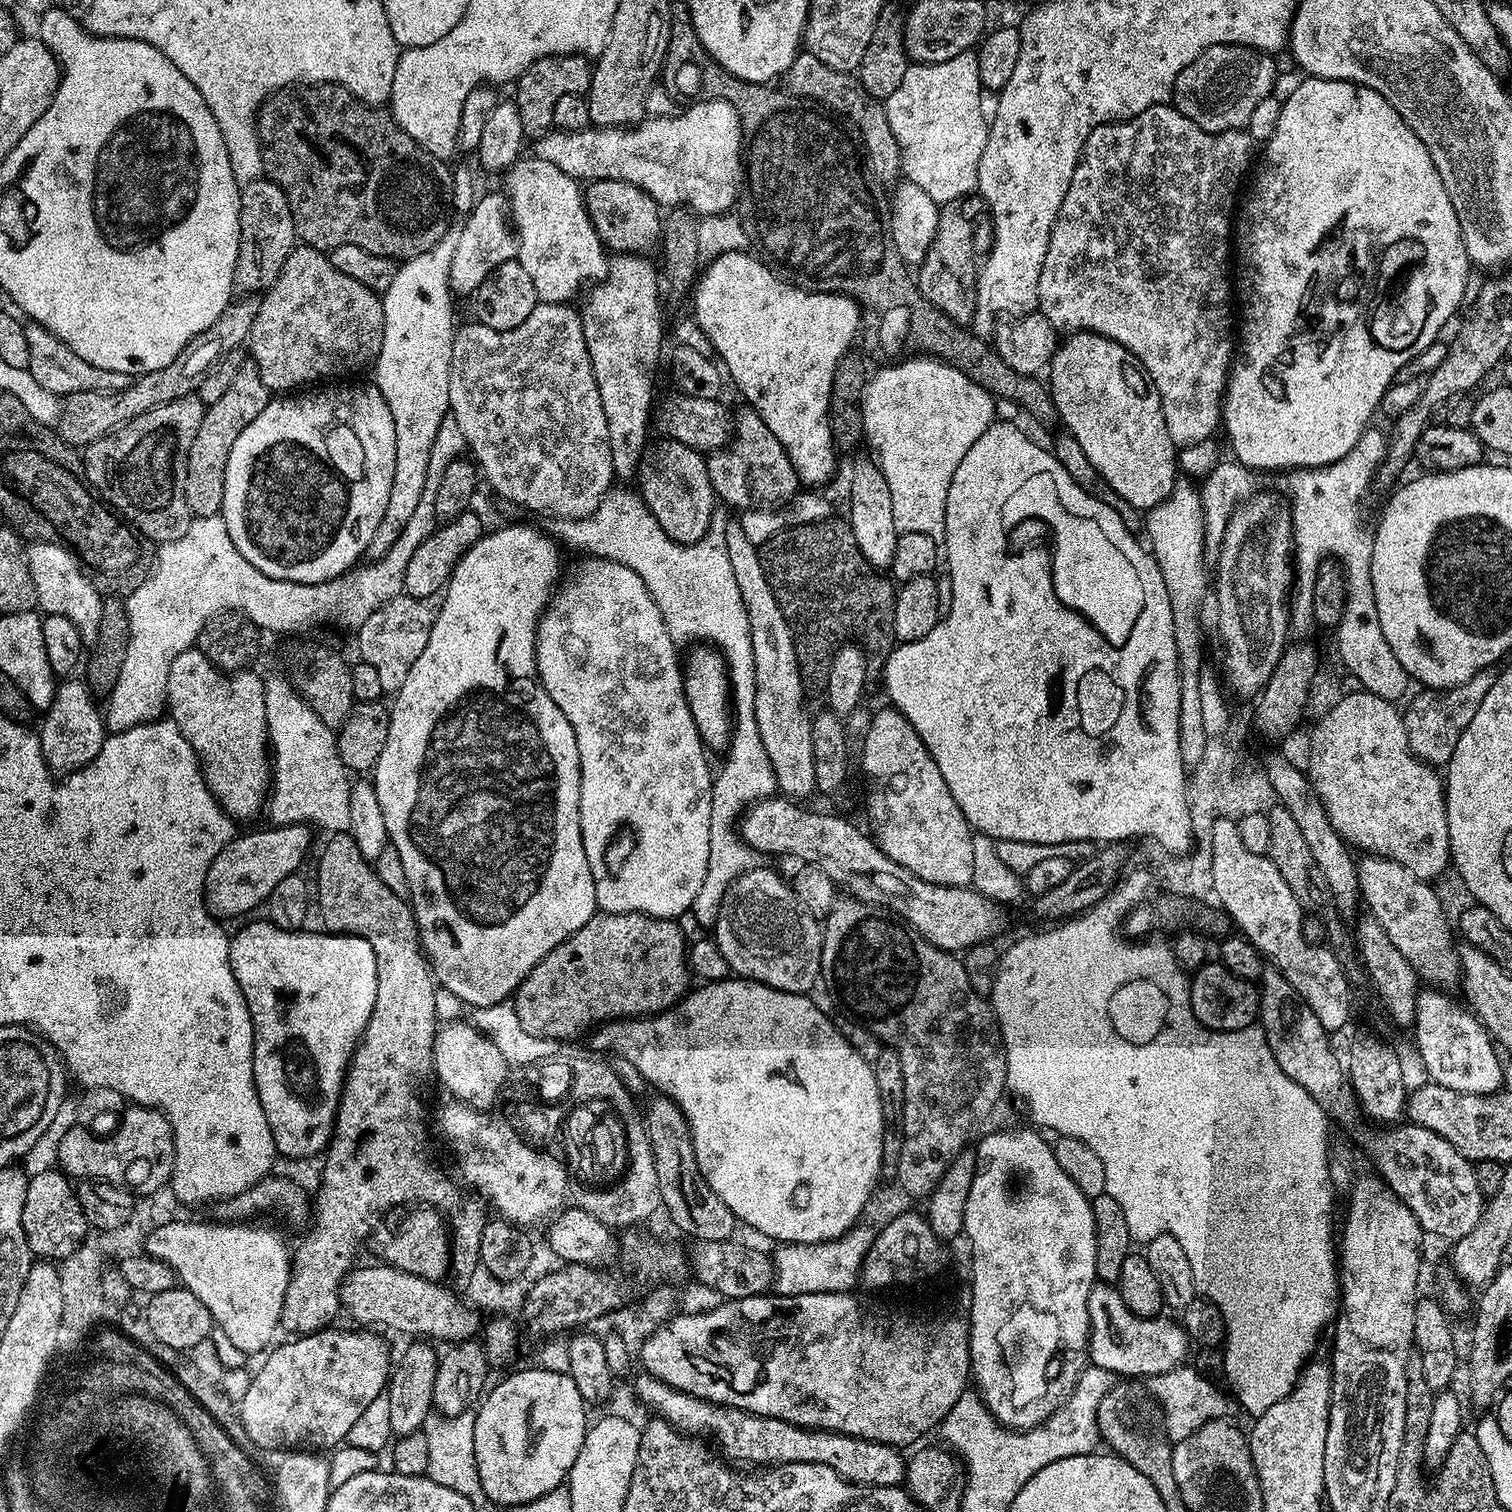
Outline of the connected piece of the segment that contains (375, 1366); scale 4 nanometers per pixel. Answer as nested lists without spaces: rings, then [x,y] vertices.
[[[329,1326],[321,1328],[318,1332],[310,1332],[307,1334],[297,1335],[289,1344],[284,1344],[281,1348],[273,1347],[267,1353],[268,1361],[257,1370],[252,1376],[252,1381],[248,1384],[248,1389],[244,1392],[244,1397],[238,1400],[238,1411],[240,1413],[240,1421],[248,1435],[248,1444],[254,1446],[257,1444],[260,1448],[272,1452],[275,1448],[284,1448],[283,1450],[324,1450],[320,1448],[335,1449],[337,1446],[343,1445],[350,1434],[350,1426],[354,1426],[354,1422],[358,1422],[362,1410],[366,1410],[366,1406],[370,1406],[370,1402],[374,1402],[374,1398],[385,1395],[386,1385],[389,1381],[390,1362],[388,1364],[388,1348],[384,1345],[384,1340],[380,1336],[375,1336],[372,1330],[356,1330],[360,1332],[347,1332],[344,1328],[336,1328],[337,1326]]]

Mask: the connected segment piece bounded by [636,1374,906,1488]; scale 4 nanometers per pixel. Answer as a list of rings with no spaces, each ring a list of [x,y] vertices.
[[[640,1374],[637,1378],[636,1392],[646,1407],[653,1408],[656,1411],[653,1413],[659,1414],[679,1432],[697,1438],[713,1436],[717,1444],[715,1447],[724,1451],[723,1459],[733,1465],[821,1464],[830,1466],[830,1470],[852,1484],[867,1484],[873,1488],[894,1488],[903,1485],[906,1480],[905,1457],[900,1457],[899,1447],[890,1444],[870,1442],[821,1428],[799,1428],[797,1424],[773,1416],[756,1416],[741,1408],[712,1404],[708,1400],[671,1388],[666,1382],[647,1374]]]

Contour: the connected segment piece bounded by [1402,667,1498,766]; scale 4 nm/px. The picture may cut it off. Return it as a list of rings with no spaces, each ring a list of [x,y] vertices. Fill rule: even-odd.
[[[1495,667],[1484,668],[1478,674],[1474,674],[1474,678],[1470,678],[1470,682],[1466,682],[1462,686],[1420,690],[1420,693],[1409,702],[1408,709],[1405,707],[1402,712],[1406,726],[1406,738],[1410,742],[1412,755],[1423,760],[1425,764],[1447,766],[1454,754],[1454,746],[1458,746],[1458,738],[1466,730],[1466,726],[1470,726],[1470,718],[1474,718],[1478,706],[1482,706],[1482,698],[1486,698],[1490,686],[1494,686],[1497,675]]]

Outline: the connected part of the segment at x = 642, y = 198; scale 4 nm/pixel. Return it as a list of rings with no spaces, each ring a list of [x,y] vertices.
[[[594,180],[583,189],[583,193],[588,217],[605,249],[616,254],[644,254],[655,240],[657,243],[662,232],[661,209],[641,188],[630,186],[630,182]]]

